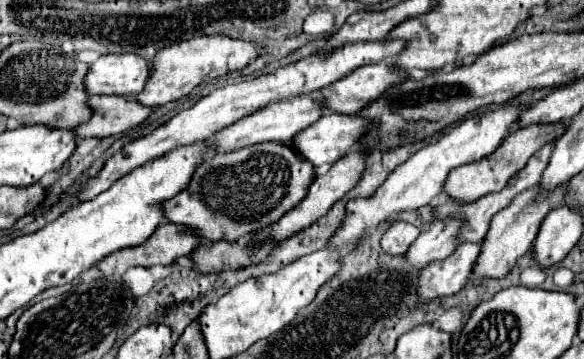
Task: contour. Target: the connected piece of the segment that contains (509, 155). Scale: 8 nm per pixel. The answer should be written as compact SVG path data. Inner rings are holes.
M536 123L536 125L528 125L528 127L512 131L500 145L500 149L492 153L492 157L484 157L484 161L476 161L472 165L462 165L460 169L452 169L452 173L448 175L448 181L444 183L444 191L458 201L476 201L482 195L504 189L508 179L512 179L528 163L528 159L546 145L546 141L560 139L560 135L566 133L566 129L568 127L564 123L552 123L552 125Z

